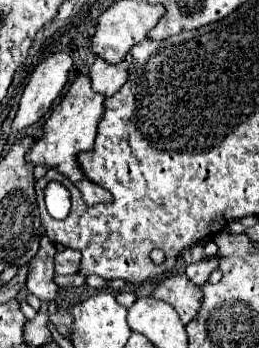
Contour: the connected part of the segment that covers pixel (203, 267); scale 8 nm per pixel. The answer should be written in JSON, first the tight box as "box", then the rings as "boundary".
{"box":[185,255,219,287],"boundary":[[[213,255],[213,257],[209,257],[209,259],[203,259],[203,261],[195,263],[195,265],[187,265],[185,273],[187,273],[187,277],[189,277],[197,287],[201,287],[201,285],[205,285],[205,283],[209,281],[209,275],[211,275],[211,271],[213,271],[217,265],[219,265],[219,257]]]}

